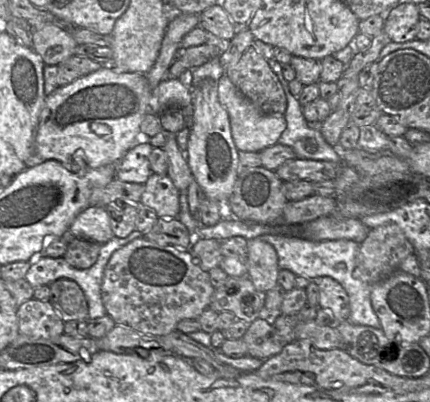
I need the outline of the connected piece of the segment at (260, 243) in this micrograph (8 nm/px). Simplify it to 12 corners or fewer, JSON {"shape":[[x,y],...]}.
{"shape":[[247,241],[248,277],[256,290],[278,284],[275,248]]}

